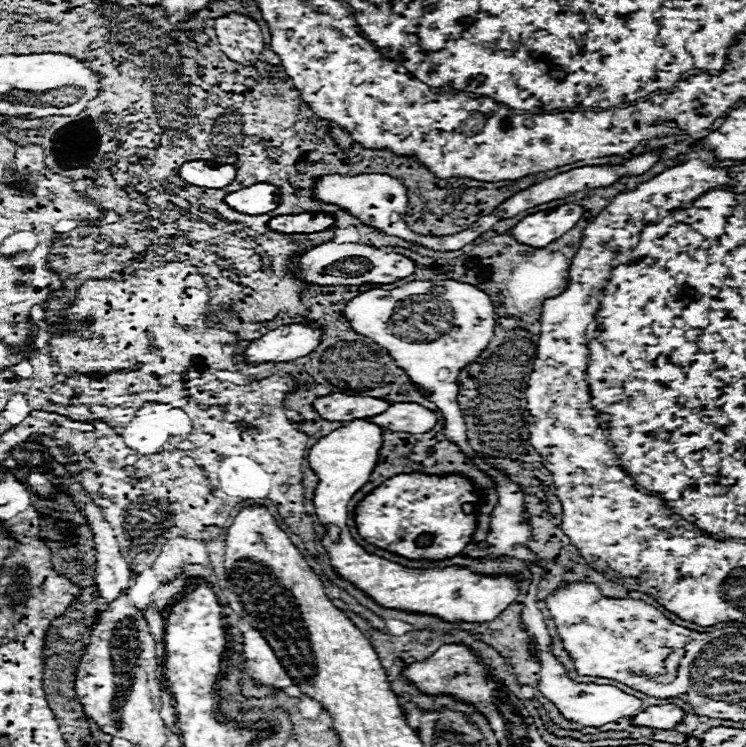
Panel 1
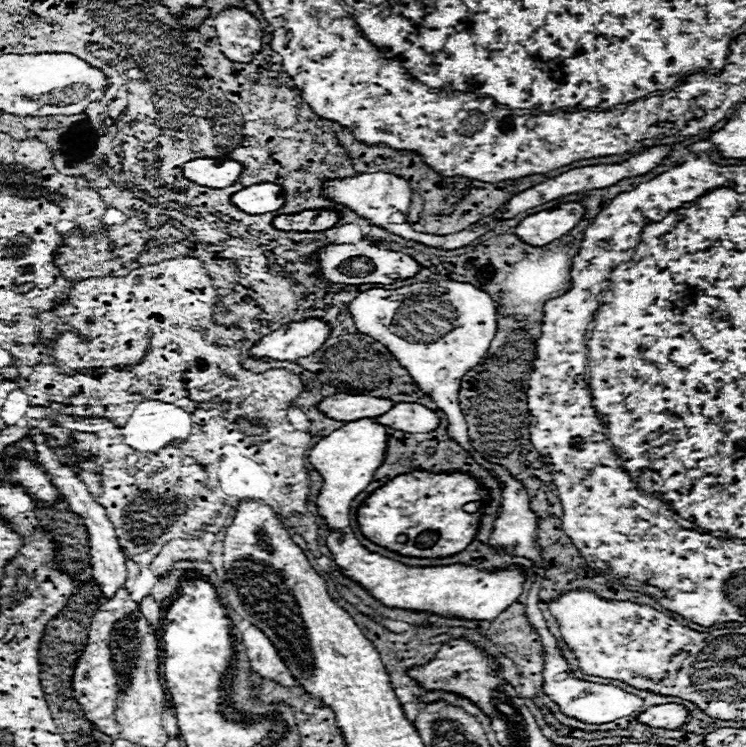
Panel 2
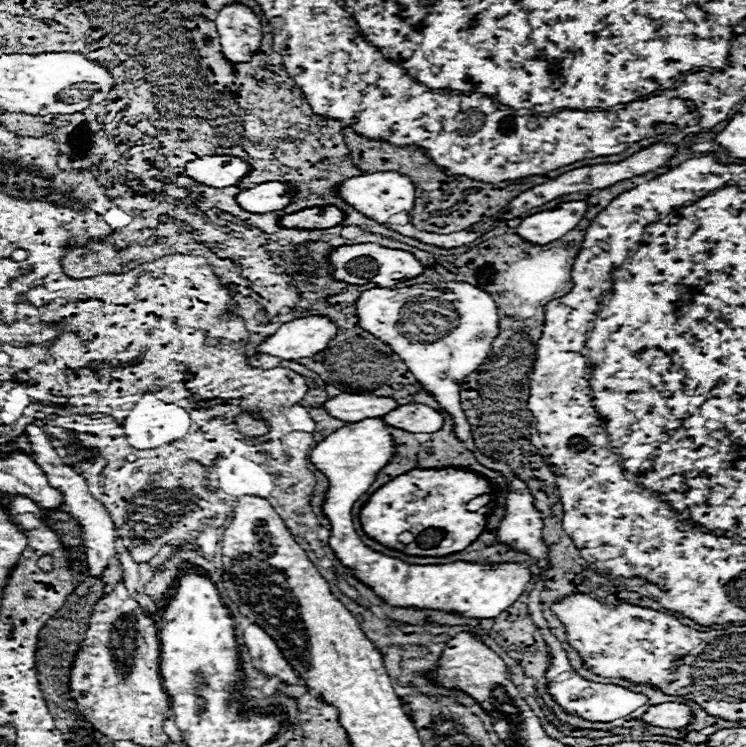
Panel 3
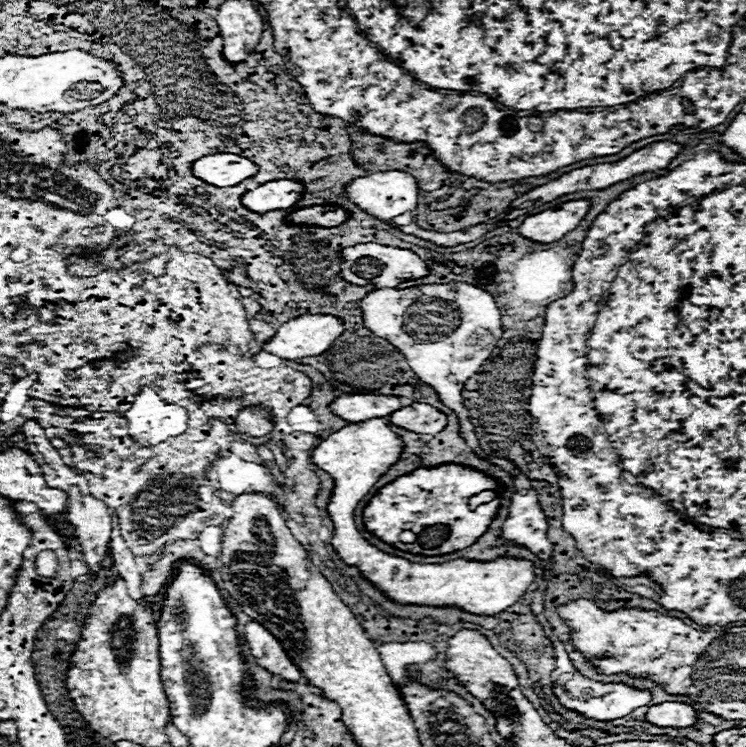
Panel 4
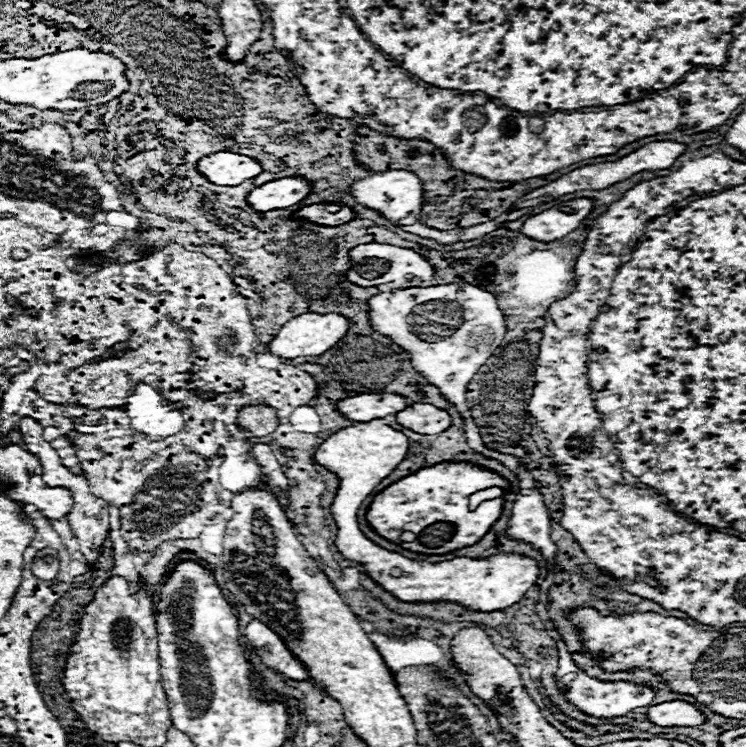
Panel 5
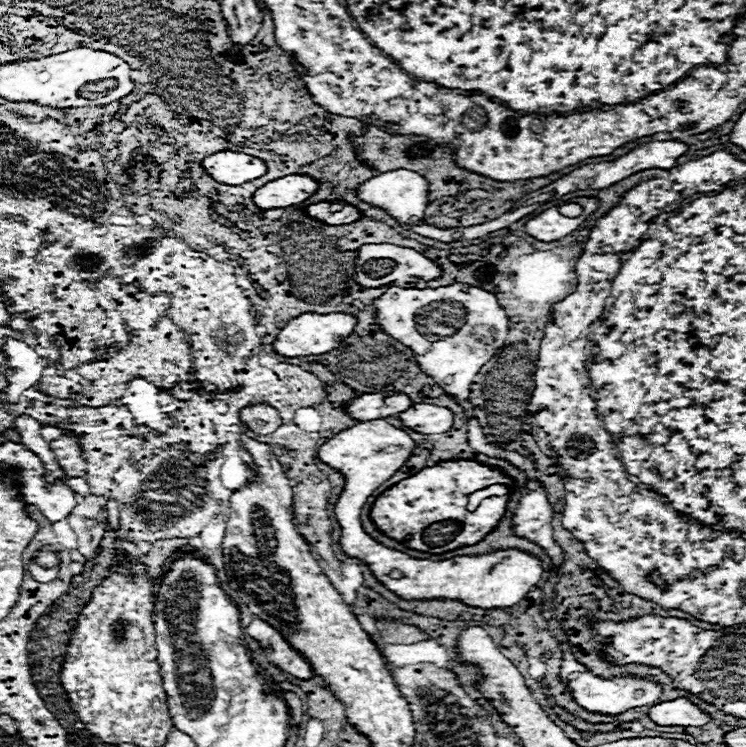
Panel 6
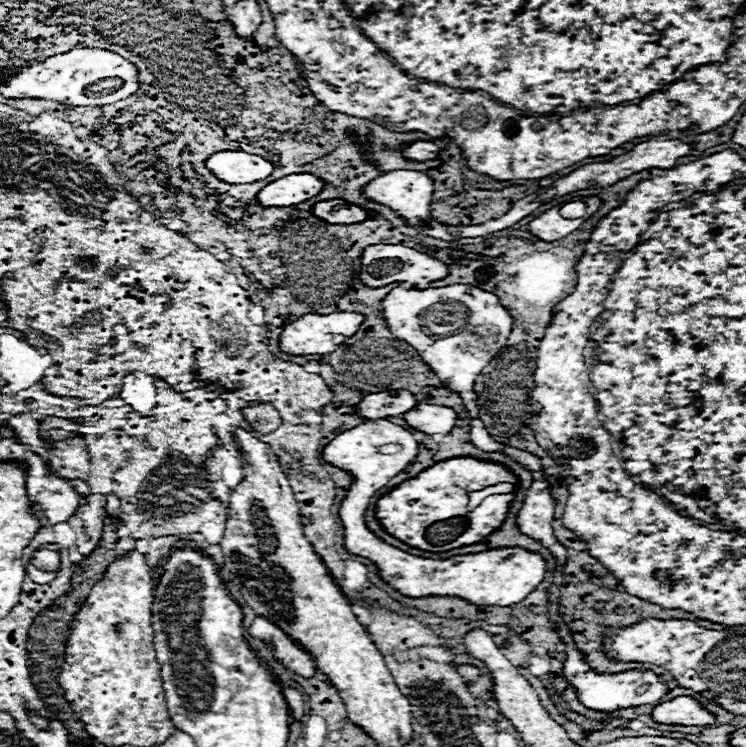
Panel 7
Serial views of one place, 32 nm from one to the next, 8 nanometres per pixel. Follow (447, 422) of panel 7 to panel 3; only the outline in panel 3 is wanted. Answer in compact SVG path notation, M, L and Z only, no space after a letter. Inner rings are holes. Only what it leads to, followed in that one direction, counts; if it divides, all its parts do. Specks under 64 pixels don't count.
M400 404L382 416L382 420L392 428L400 428L412 434L436 432L444 422L444 418L434 408L428 408L424 404Z

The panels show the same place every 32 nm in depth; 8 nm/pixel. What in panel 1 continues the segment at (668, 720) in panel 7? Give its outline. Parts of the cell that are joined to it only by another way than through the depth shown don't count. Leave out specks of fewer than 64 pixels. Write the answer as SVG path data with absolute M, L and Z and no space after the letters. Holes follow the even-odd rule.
M670 704L648 706L646 710L632 716L632 724L654 728L654 730L672 730L682 720L682 716L684 716L684 712L678 706L670 706Z

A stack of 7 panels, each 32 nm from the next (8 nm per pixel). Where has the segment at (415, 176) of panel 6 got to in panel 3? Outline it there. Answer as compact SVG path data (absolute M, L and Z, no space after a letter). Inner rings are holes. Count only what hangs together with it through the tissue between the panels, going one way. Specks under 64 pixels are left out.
M374 172L374 174L362 174L344 180L338 186L338 198L342 198L346 204L354 206L360 214L376 220L378 224L388 224L388 218L398 212L408 212L414 206L414 186L412 180L406 176L400 176L398 172Z

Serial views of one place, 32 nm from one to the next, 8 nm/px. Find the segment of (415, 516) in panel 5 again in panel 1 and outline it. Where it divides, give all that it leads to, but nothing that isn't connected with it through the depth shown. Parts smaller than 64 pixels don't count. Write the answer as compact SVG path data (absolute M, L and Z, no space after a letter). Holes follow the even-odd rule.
M398 474L358 502L354 522L358 534L376 548L408 560L446 560L458 556L474 534L476 516L462 512L462 504L474 500L472 484L464 476Z

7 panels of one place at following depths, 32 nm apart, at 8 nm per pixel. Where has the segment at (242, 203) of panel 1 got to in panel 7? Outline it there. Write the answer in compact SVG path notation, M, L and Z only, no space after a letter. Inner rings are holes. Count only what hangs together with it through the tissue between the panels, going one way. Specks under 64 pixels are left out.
M290 174L280 180L270 182L264 186L256 200L264 208L282 208L282 206L294 206L300 204L312 196L316 196L322 190L324 182L312 174Z

